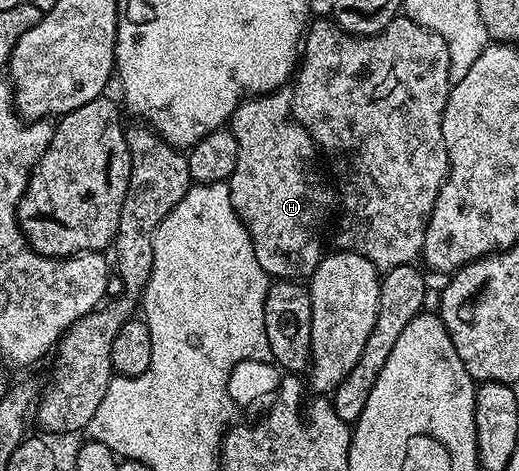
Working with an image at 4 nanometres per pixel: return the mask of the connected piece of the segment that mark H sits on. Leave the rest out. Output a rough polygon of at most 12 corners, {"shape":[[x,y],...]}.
{"shape":[[286,88],[229,128],[235,214],[271,279],[307,279],[337,193]]}

